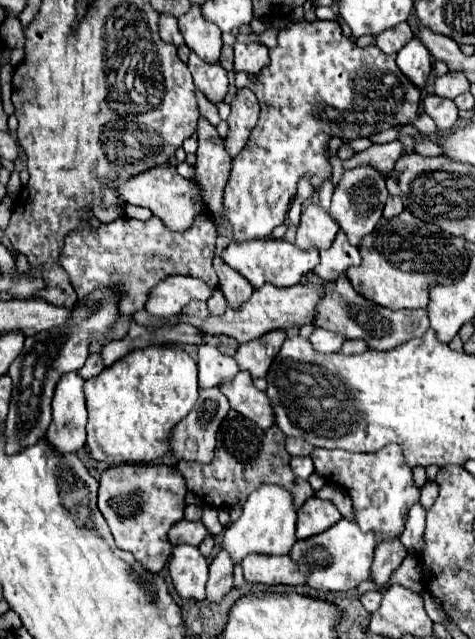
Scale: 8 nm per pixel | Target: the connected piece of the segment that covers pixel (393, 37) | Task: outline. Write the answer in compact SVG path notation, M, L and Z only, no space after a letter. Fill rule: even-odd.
M405 22L405 24L399 24L397 28L391 28L391 30L387 30L387 32L381 32L381 34L377 36L377 42L375 42L375 44L377 44L385 54L395 54L395 52L399 52L399 50L407 44L409 38L413 38L413 32L411 32L409 24Z

